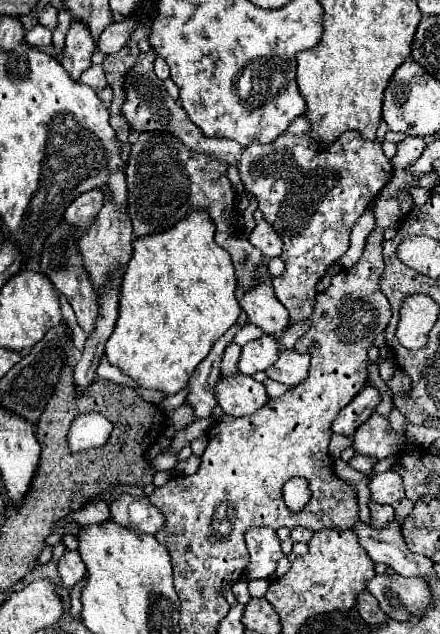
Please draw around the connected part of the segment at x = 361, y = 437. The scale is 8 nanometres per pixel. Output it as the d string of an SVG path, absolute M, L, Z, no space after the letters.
M372 414L352 436L354 440L354 452L384 460L388 456L394 456L398 452L398 446L404 444L404 436L394 432L390 422L378 414Z

